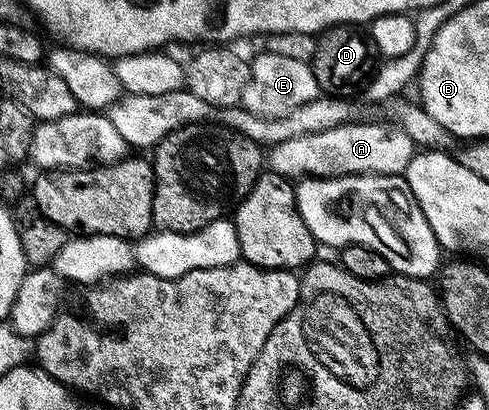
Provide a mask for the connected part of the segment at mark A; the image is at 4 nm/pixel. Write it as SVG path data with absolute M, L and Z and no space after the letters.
M352 120L325 132L313 132L297 136L293 140L276 142L269 150L270 173L280 174L292 180L309 178L344 178L350 174L397 174L406 171L411 159L417 153L415 142L403 131L402 126L387 122L359 122Z

